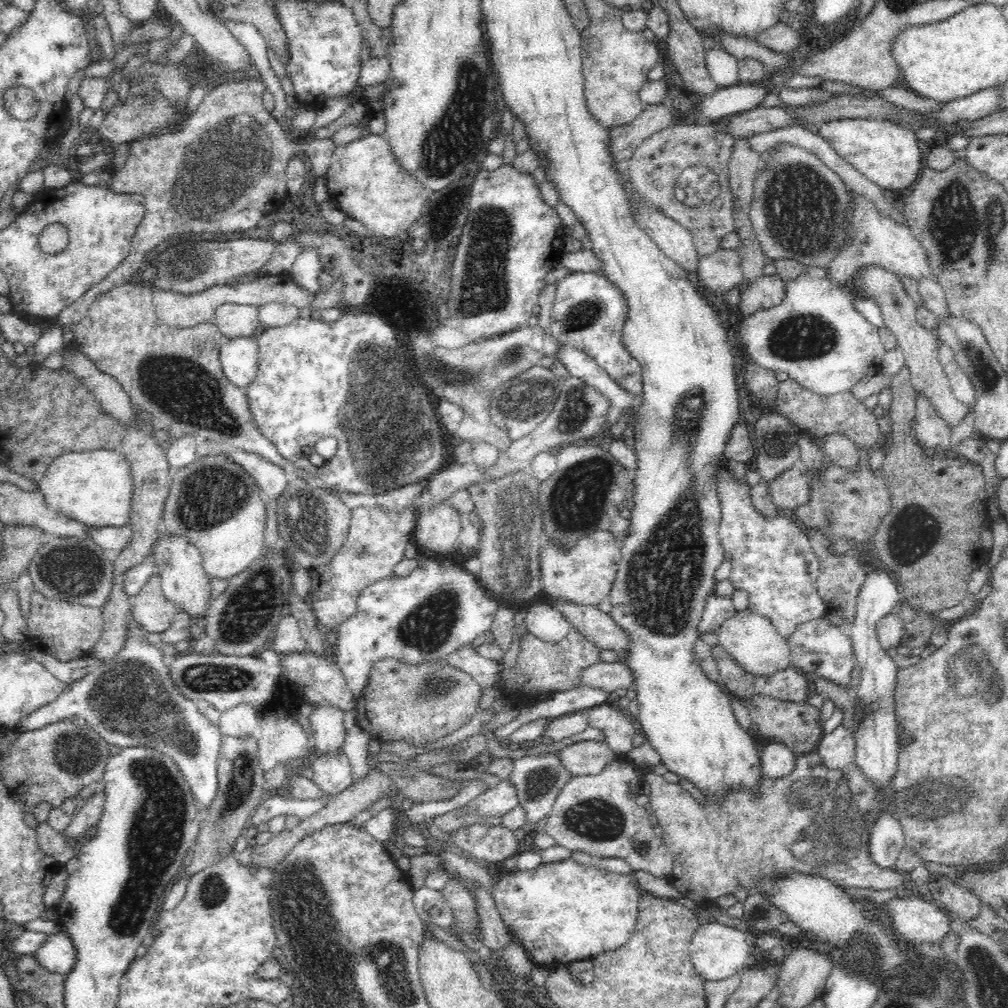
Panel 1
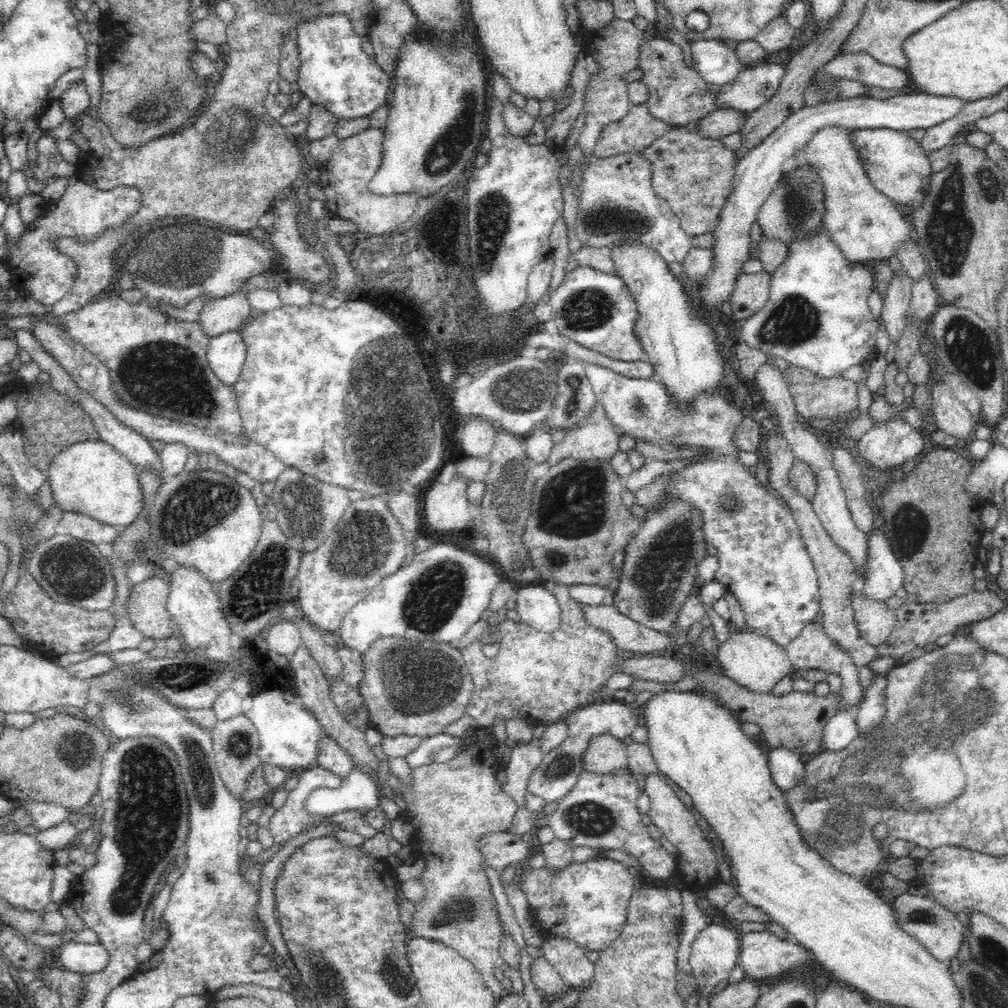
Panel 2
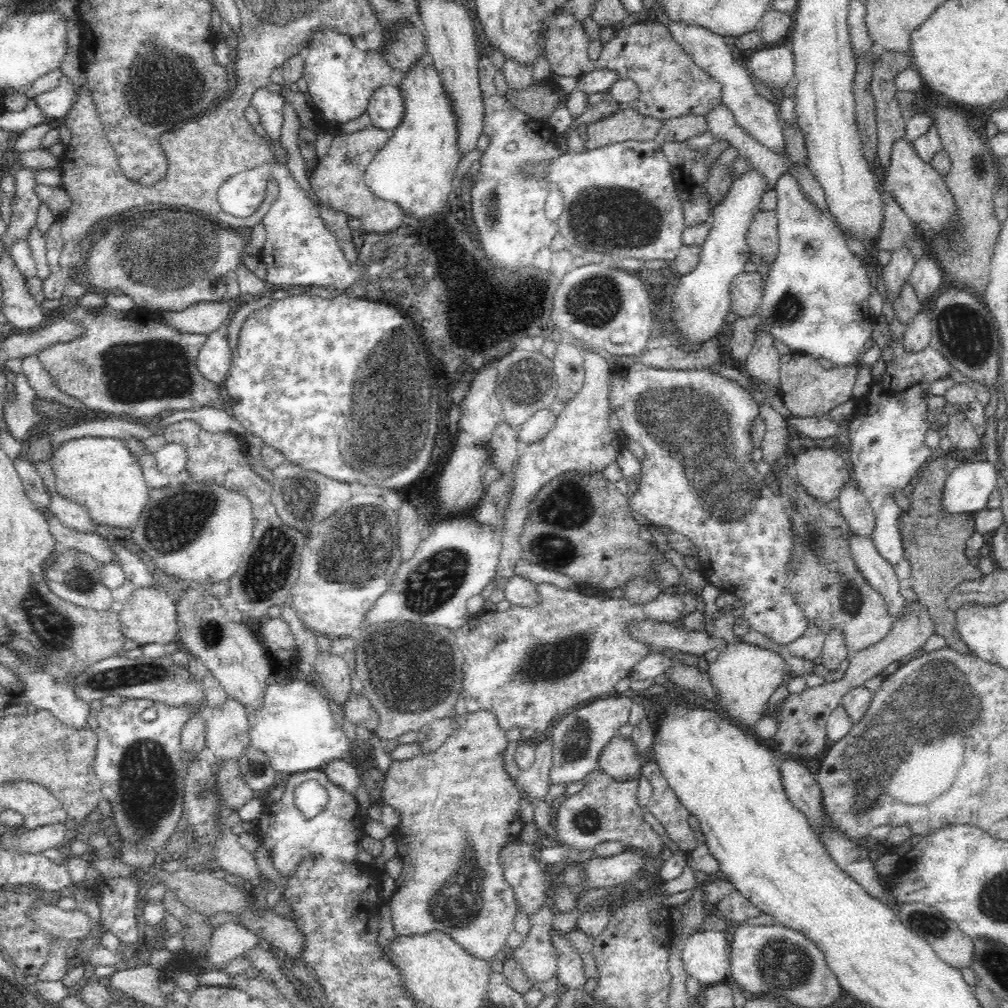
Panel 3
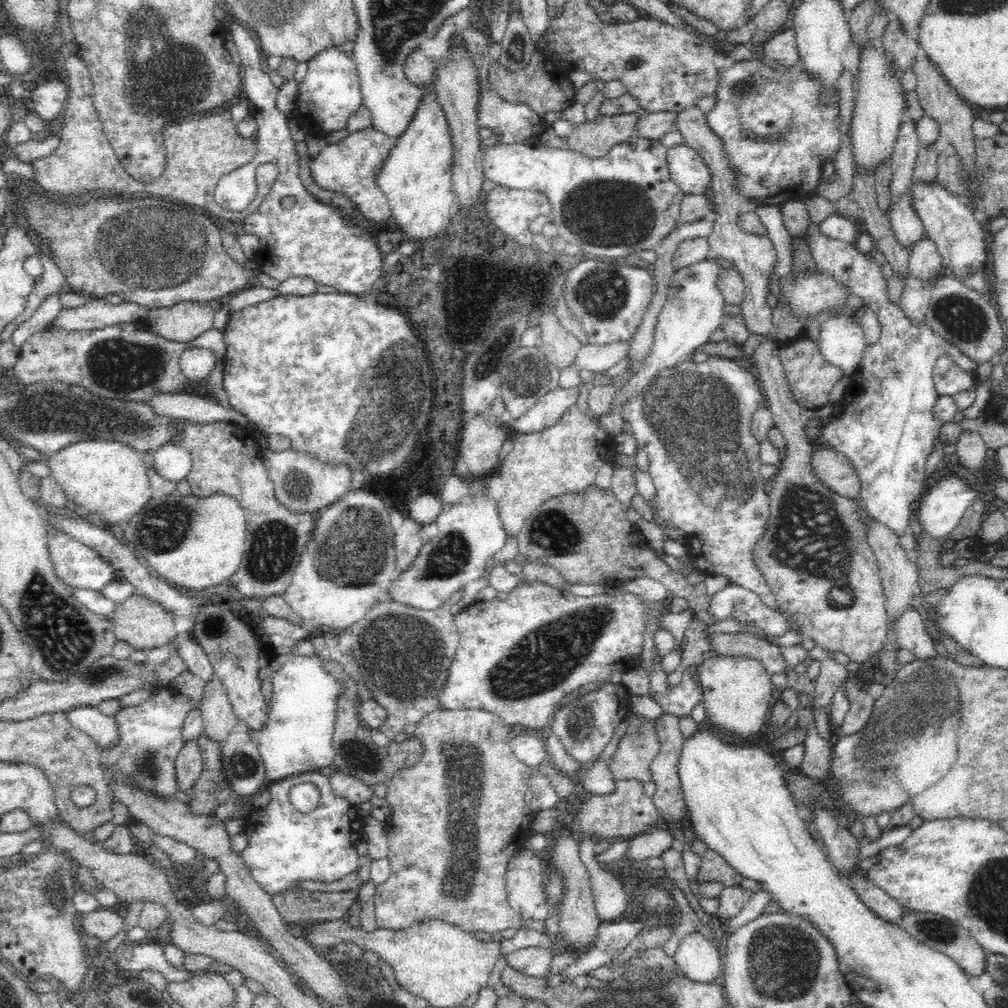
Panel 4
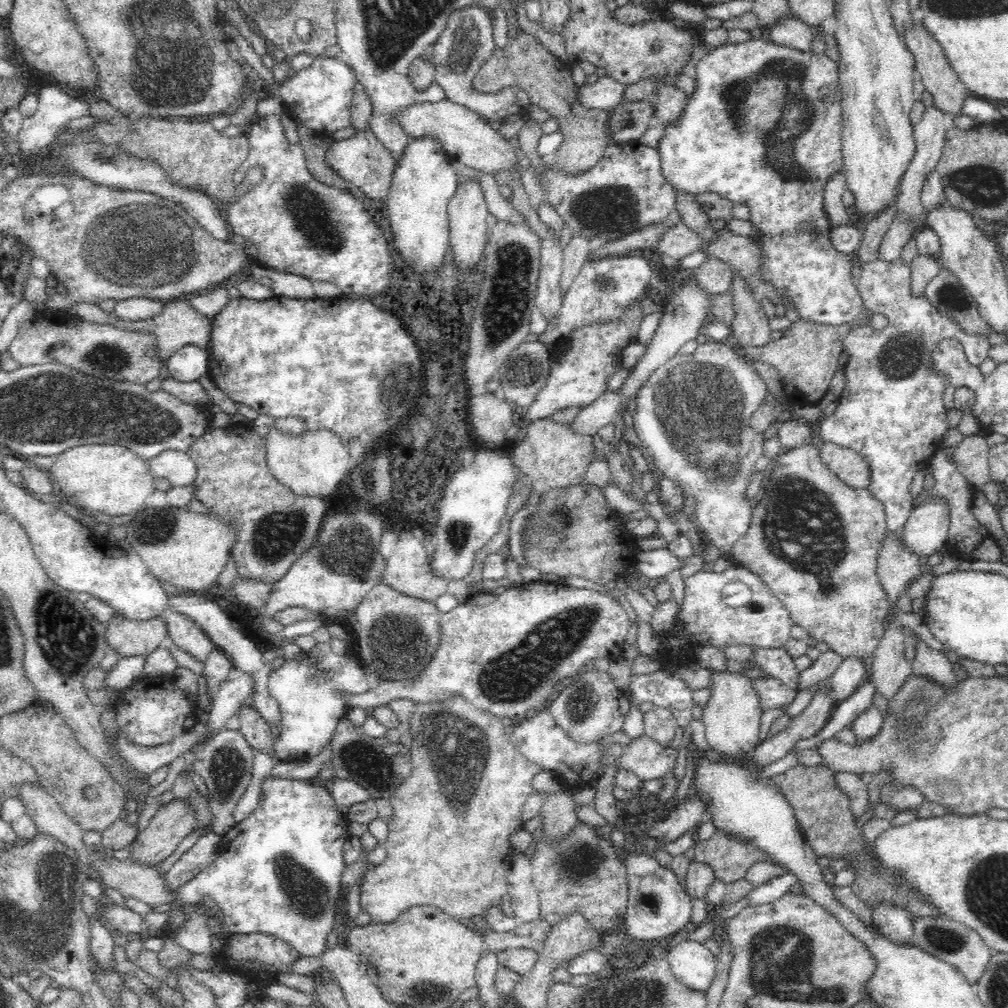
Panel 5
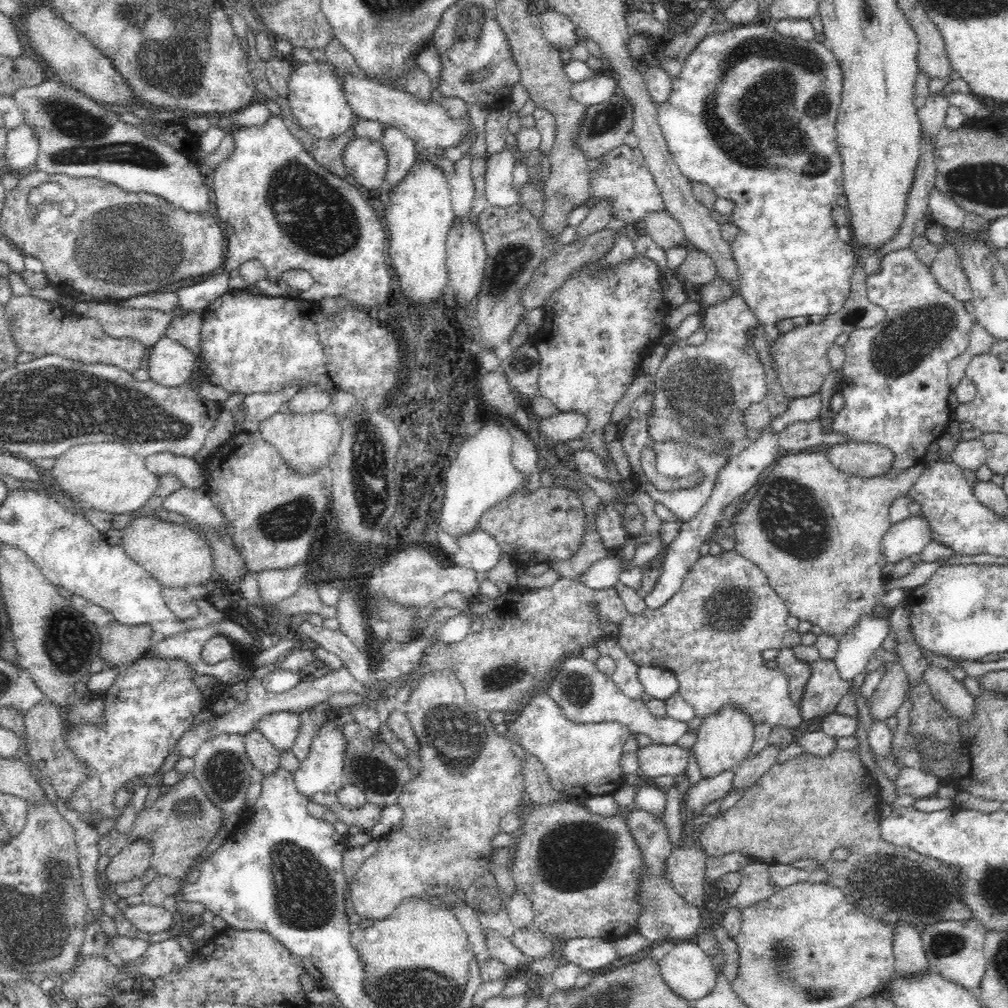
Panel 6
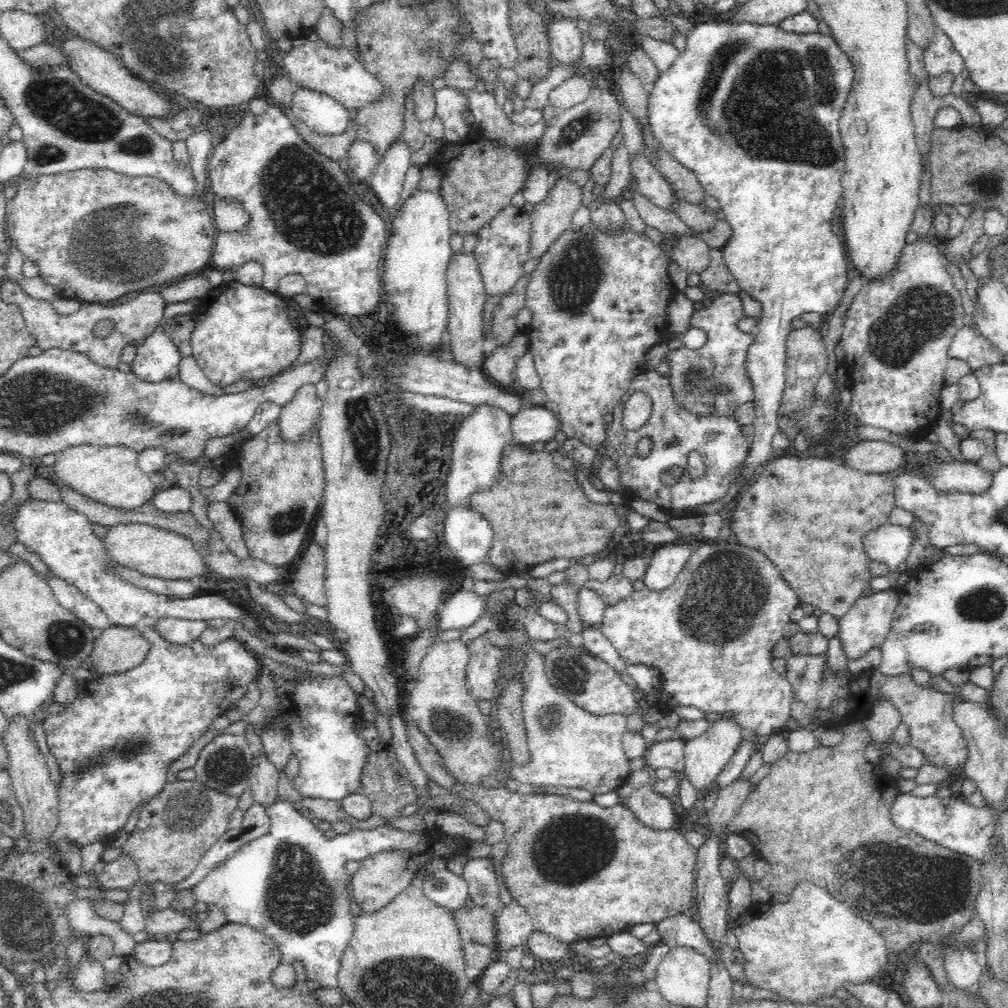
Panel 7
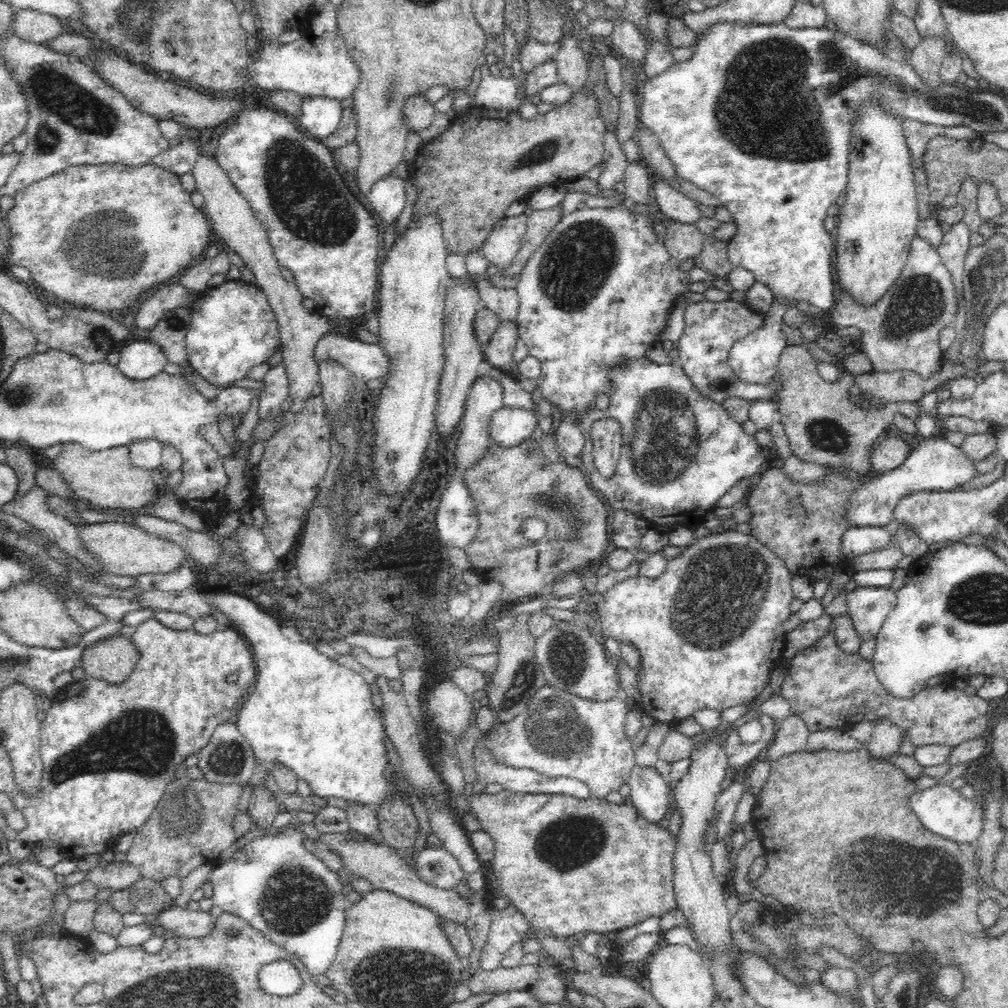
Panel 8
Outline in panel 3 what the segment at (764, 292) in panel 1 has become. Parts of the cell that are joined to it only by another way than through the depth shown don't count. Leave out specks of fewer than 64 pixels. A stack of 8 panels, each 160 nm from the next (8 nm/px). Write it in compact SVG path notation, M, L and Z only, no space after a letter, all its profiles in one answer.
M742 271L734 276L730 284L730 312L736 317L748 317L758 314L765 291L764 278L756 271Z

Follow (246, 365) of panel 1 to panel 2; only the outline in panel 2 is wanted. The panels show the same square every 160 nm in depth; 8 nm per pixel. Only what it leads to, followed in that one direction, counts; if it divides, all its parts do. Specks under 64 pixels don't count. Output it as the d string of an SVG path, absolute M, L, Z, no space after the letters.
M239 331L222 332L208 340L208 363L220 382L234 385L240 378L246 357L244 339Z

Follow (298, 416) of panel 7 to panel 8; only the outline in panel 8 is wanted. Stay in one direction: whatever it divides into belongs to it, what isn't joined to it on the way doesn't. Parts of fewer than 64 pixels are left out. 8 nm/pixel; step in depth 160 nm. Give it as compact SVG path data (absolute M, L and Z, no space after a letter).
M204 151L200 152L190 175L196 189L204 197L204 205L200 210L204 210L215 239L222 242L228 251L234 251L236 255L240 255L245 266L254 273L254 283L267 294L279 326L280 350L289 380L289 395L292 398L290 412L298 413L305 407L308 398L312 397L314 386L320 382L313 352L320 338L326 333L333 332L332 324L328 317L319 315L318 311L310 313L303 308L303 296L300 294L300 289L288 282L280 273L279 264L273 255L265 229L253 215L244 196L241 196L240 192L233 187L218 157Z

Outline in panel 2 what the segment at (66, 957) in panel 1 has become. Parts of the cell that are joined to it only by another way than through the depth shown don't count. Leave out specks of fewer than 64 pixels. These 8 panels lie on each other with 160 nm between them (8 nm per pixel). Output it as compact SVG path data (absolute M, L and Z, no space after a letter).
M68 937L60 946L58 960L62 968L79 974L100 972L108 964L110 954L100 944L82 944Z

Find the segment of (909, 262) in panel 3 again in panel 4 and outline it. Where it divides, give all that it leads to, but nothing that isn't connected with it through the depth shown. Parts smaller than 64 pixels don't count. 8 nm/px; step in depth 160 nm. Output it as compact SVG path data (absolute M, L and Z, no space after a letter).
M909 186L905 194L899 197L897 204L889 214L896 241L906 248L911 248L920 240L926 238L922 221L920 221L920 217L916 215L916 211L912 207L910 187L912 186Z

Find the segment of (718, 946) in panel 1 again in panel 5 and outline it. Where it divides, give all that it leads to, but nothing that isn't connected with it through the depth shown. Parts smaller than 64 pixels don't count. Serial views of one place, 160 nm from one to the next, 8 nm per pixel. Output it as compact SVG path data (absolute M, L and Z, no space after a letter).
M688 939L671 948L667 961L676 980L694 991L706 993L717 974L717 955L695 940Z

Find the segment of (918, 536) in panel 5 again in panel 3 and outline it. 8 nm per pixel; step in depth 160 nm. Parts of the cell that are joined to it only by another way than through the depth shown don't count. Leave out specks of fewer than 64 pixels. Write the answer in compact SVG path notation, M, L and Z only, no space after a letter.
M990 461L961 463L946 478L940 511L962 514L987 508L988 498L997 486L996 480L996 466Z

